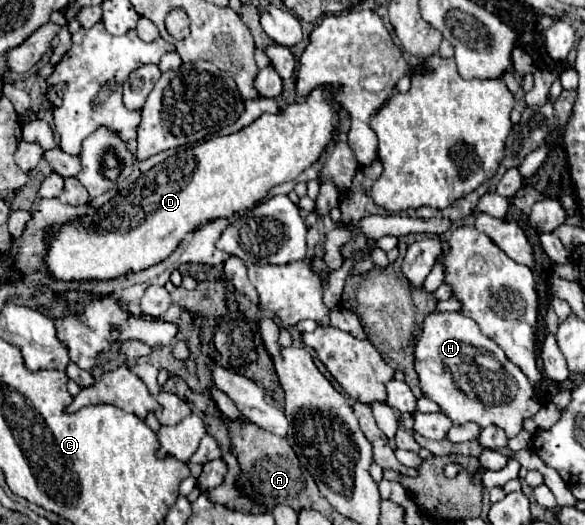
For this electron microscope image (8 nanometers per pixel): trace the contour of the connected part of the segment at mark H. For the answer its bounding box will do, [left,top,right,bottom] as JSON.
[415,311,541,439]

